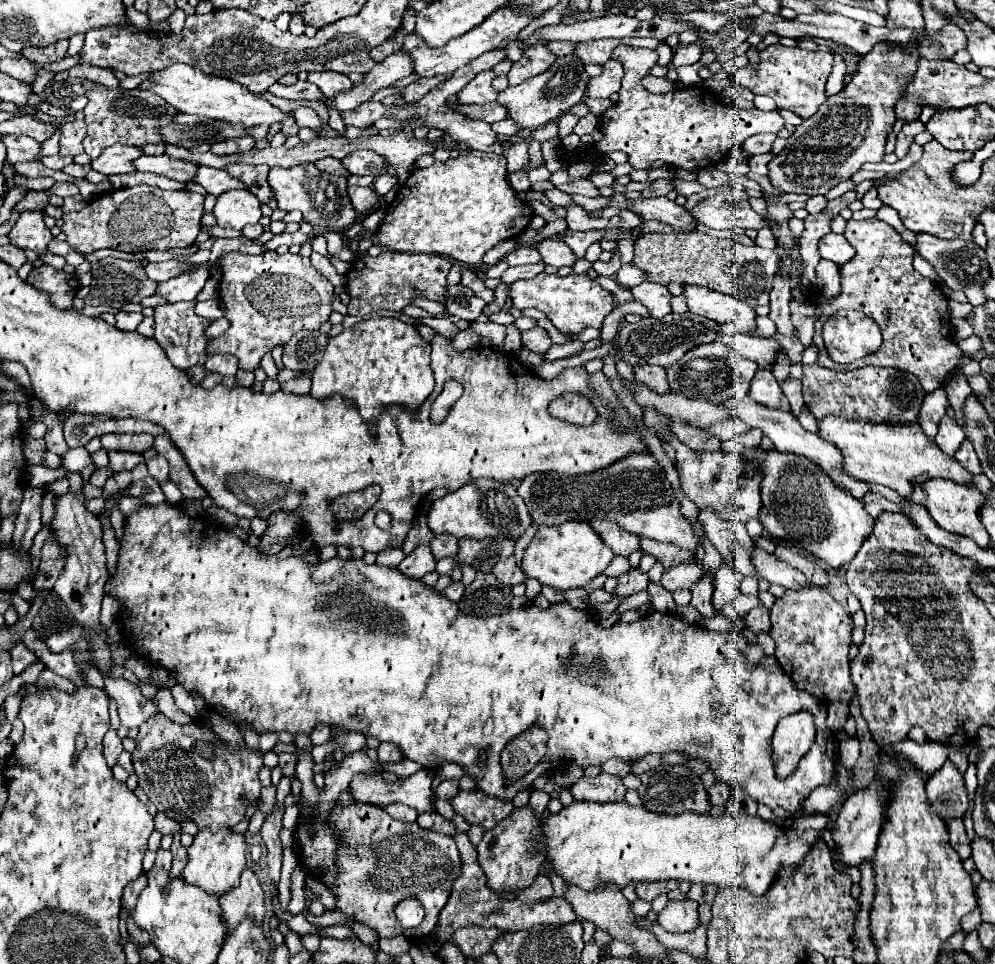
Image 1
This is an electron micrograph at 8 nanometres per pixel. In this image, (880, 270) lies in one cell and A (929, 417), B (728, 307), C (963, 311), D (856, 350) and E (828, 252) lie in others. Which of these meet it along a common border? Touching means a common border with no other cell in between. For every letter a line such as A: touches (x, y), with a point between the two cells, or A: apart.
A: touches (934, 390)
B: apart
C: touches (948, 310)
D: touches (877, 326)
E: touches (851, 246)

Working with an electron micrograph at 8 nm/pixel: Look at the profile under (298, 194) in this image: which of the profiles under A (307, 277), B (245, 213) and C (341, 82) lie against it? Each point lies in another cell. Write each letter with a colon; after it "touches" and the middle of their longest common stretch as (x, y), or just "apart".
A: apart
B: apart
C: apart

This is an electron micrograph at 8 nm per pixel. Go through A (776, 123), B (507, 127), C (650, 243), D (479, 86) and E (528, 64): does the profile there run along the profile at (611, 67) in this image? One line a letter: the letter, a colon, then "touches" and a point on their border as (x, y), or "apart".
A: touches (623, 70)
B: apart
C: apart
D: apart
E: apart

